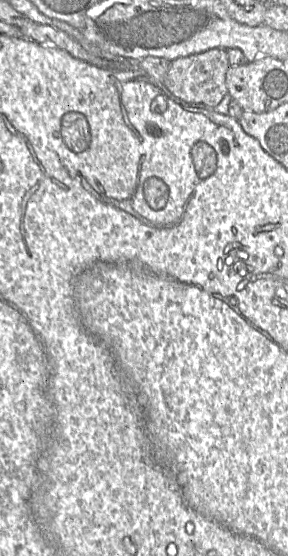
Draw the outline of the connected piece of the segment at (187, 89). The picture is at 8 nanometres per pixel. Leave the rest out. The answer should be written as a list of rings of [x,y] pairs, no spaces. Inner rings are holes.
[[[210,49],[202,53],[180,57],[170,61],[169,71],[163,80],[163,86],[182,101],[215,108],[228,93],[226,73],[230,63],[227,50]]]

